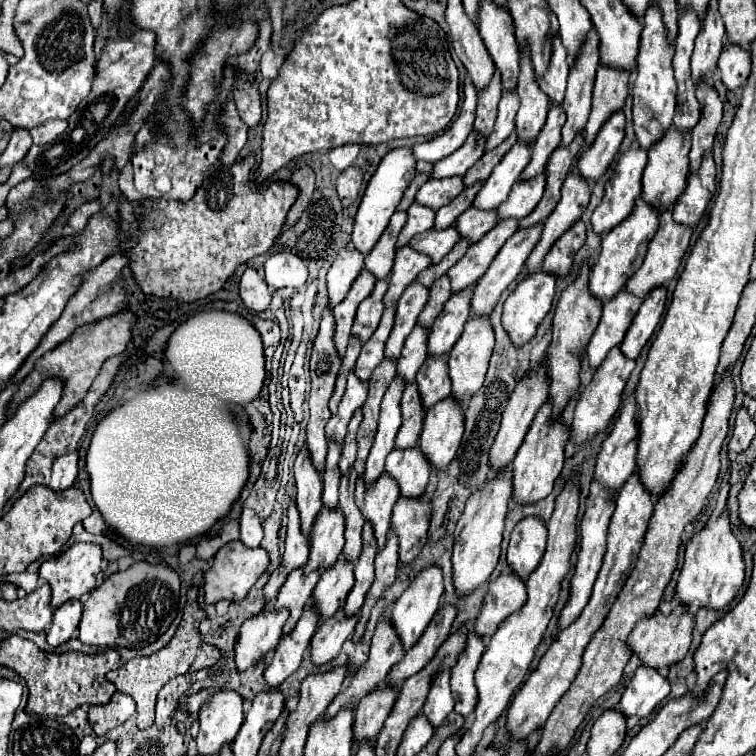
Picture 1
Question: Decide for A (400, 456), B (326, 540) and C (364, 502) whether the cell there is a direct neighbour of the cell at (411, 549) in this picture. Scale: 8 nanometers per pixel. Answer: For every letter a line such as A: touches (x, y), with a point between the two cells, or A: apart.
A: touches (411, 496)
B: apart
C: touches (392, 510)

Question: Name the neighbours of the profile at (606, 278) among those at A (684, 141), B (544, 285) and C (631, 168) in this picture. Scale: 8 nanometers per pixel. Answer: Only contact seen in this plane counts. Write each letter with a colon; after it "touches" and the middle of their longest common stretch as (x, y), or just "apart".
A: touches (649, 204)
B: apart
C: touches (626, 218)

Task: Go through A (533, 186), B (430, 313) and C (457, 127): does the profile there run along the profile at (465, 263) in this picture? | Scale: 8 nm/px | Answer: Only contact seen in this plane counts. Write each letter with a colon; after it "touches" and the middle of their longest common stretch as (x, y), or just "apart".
A: touches (509, 217)
B: touches (450, 282)
C: apart

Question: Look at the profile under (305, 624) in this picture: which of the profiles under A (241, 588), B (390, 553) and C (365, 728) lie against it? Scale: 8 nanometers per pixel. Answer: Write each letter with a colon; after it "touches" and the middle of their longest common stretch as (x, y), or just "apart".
A: apart
B: apart
C: apart

